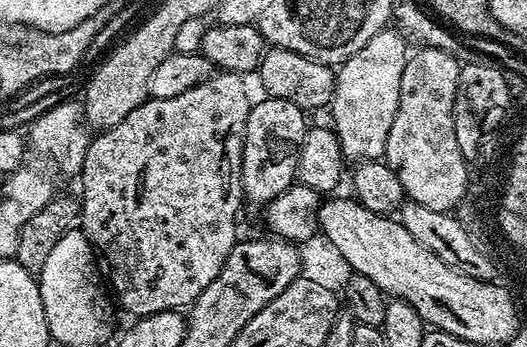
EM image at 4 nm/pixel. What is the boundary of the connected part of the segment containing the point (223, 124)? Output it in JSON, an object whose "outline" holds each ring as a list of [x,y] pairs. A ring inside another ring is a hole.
{"outline":[[[213,72],[211,77],[202,83],[182,91],[182,95],[174,95],[174,99],[149,99],[143,101],[122,123],[114,127],[97,132],[89,140],[84,165],[78,174],[80,189],[84,197],[79,198],[80,213],[79,228],[83,229],[86,239],[90,239],[93,249],[102,258],[103,268],[106,270],[106,281],[114,294],[114,301],[133,318],[149,317],[158,311],[187,310],[214,279],[218,279],[218,271],[222,271],[222,263],[226,263],[226,255],[230,255],[236,246],[236,216],[240,213],[240,204],[245,204],[244,188],[242,187],[242,151],[244,150],[244,132],[246,119],[250,108],[248,89],[244,86],[245,78],[238,73]]]}

